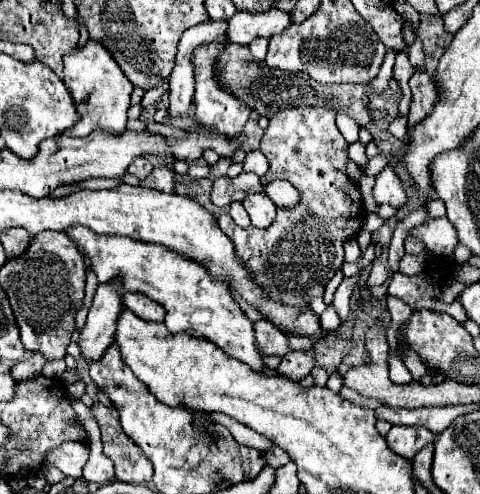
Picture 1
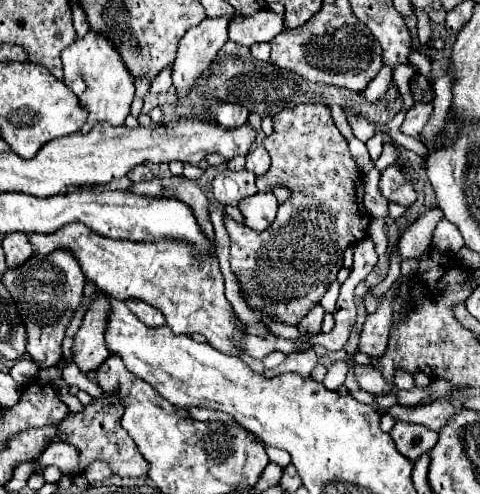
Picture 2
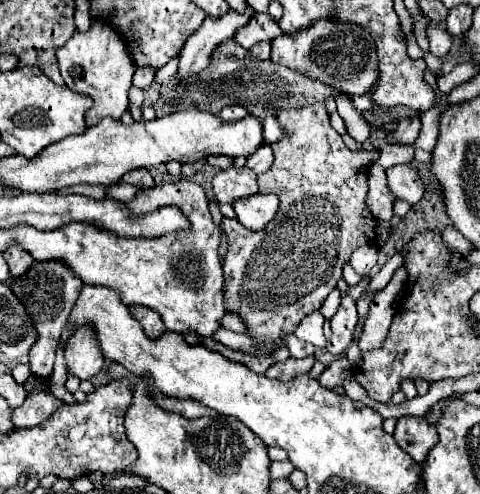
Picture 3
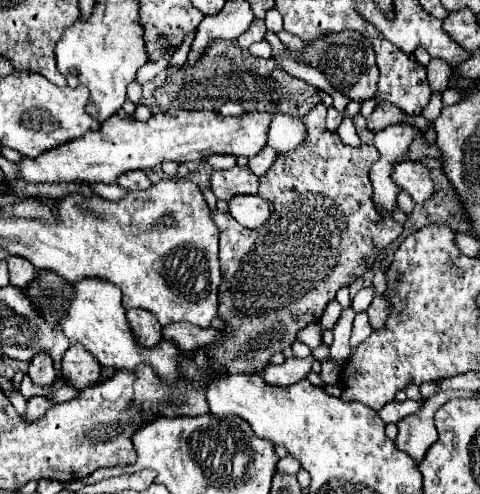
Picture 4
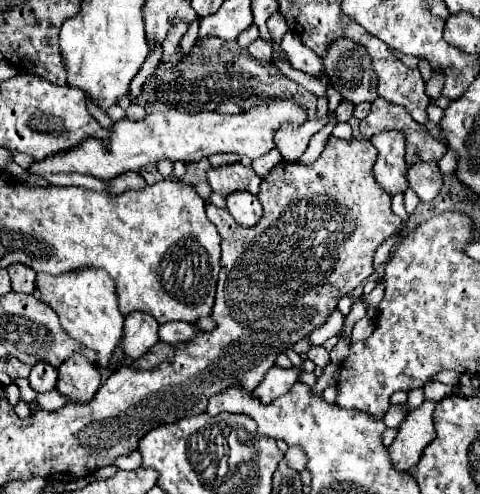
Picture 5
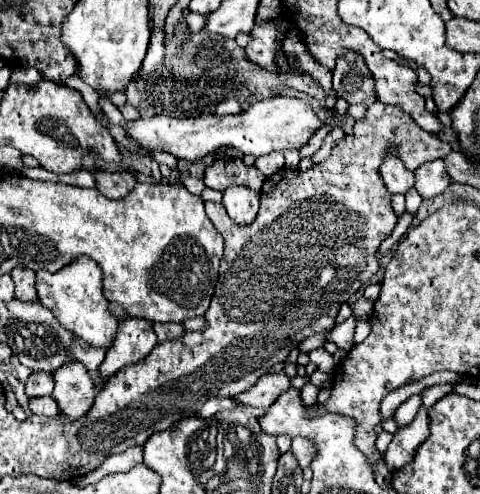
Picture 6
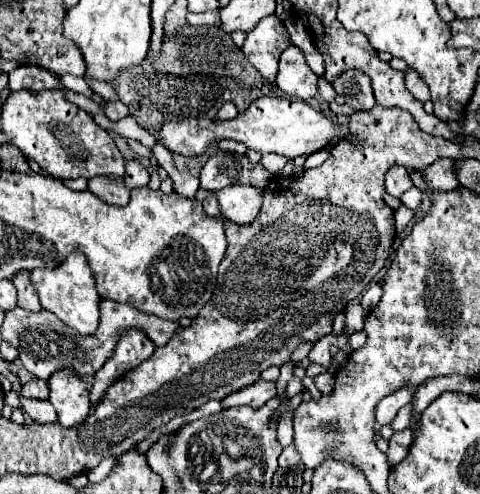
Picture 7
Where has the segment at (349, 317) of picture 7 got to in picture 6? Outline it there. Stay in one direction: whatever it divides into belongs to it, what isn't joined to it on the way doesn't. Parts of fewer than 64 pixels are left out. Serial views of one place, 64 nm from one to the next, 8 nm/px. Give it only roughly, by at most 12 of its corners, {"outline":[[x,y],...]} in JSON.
{"outline":[[360,296],[352,304],[358,320],[368,320],[374,308],[372,300]]}

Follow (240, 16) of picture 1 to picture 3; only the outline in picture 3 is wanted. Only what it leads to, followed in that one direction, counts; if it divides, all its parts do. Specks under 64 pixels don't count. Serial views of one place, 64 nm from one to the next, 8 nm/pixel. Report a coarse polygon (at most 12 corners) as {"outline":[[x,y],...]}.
{"outline":[[254,14],[236,30],[242,48],[274,40],[280,34],[278,20],[270,14]]}

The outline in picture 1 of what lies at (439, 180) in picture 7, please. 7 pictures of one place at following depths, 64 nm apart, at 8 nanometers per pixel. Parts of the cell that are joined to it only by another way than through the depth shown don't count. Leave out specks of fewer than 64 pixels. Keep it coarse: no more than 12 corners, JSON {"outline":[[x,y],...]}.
{"outline":[[392,168],[376,176],[372,198],[394,208],[406,202],[404,188]]}

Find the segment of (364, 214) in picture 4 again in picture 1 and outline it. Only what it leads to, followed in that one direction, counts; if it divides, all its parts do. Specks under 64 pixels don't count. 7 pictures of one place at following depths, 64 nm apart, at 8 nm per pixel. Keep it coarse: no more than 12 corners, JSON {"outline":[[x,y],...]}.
{"outline":[[332,108],[270,118],[260,178],[300,192],[218,226],[272,298],[306,308],[364,212]]}

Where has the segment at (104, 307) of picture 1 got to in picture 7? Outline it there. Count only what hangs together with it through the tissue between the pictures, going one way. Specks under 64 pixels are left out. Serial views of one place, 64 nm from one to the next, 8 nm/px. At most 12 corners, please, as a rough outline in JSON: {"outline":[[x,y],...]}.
{"outline":[[72,368],[50,376],[50,402],[64,428],[92,410],[88,384]]}

